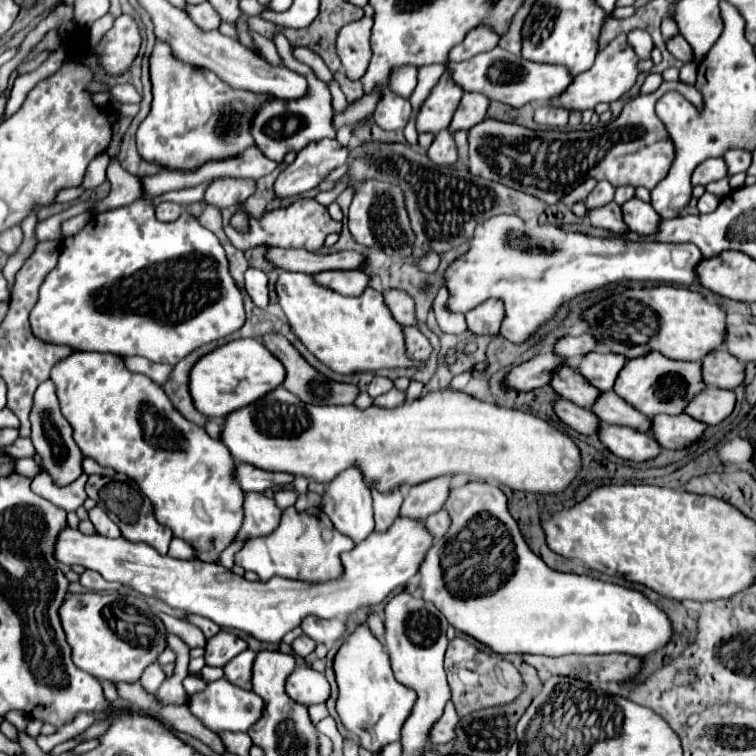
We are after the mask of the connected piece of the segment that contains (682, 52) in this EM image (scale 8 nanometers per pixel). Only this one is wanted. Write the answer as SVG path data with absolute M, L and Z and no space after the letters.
M674 36L674 38L666 40L666 48L674 58L678 58L682 62L690 62L694 58L694 54L690 50L690 44L686 40L682 40L682 36Z

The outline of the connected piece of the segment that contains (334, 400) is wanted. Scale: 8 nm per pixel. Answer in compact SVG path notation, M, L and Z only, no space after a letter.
M266 334L262 336L262 344L284 364L286 368L286 380L282 382L282 386L292 392L294 396L298 396L302 402L306 404L338 404L338 406L344 406L344 404L352 404L354 398L358 396L358 388L354 384L338 384L338 382L332 382L328 378L324 378L322 374L318 374L300 354L298 350L280 334Z

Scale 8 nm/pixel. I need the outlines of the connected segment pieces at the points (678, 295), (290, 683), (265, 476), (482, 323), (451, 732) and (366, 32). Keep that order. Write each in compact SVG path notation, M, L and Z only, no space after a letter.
M658 284L652 288L640 288L640 290L624 290L618 292L592 308L588 308L582 318L590 324L592 336L598 340L596 350L622 354L626 358L638 358L652 350L662 352L670 360L694 360L700 362L708 352L724 344L726 336L726 314L718 304L708 304L706 298L700 292L688 290L688 288L676 288L670 284Z
M298 666L286 680L286 692L296 702L312 706L328 700L330 684L322 672L316 672L310 666Z
M236 464L236 480L244 492L266 492L268 488L278 488L292 484L292 474L266 472L250 464Z
M486 300L478 308L466 312L468 330L472 330L474 334L496 336L500 332L502 316L504 316L502 300Z
M448 702L446 708L444 708L442 718L440 718L440 720L434 724L434 728L432 728L432 734L430 734L432 744L438 746L438 744L446 744L446 742L454 740L454 736L456 736L456 726L458 726L458 714L456 714L452 702Z
M362 18L346 24L338 32L338 56L350 80L360 80L370 62L370 28L372 18Z

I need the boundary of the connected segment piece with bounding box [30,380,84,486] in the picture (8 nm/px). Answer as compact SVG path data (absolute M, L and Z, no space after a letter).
M46 380L44 384L38 386L38 390L34 394L34 408L30 414L30 422L32 422L32 444L42 458L42 468L52 476L52 480L58 486L66 486L66 484L74 482L82 474L82 458L84 456L72 438L70 422L60 412L52 380Z

